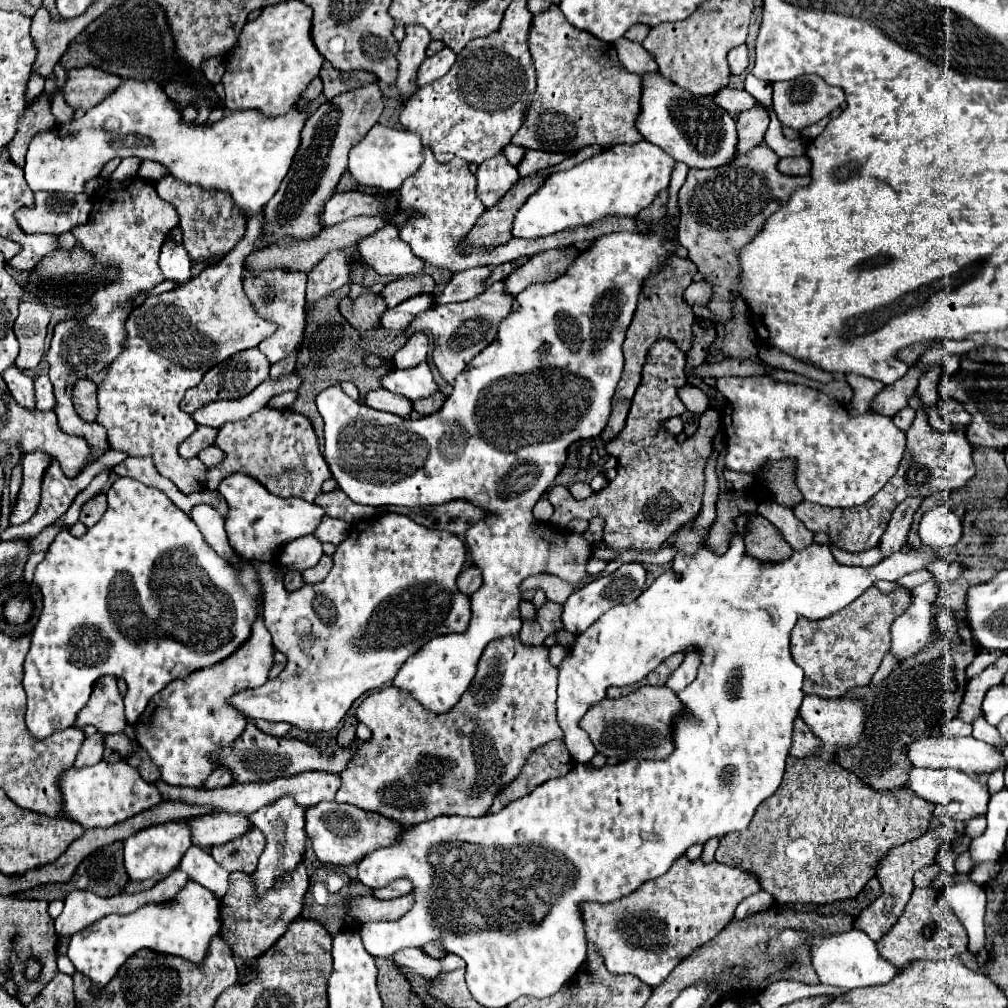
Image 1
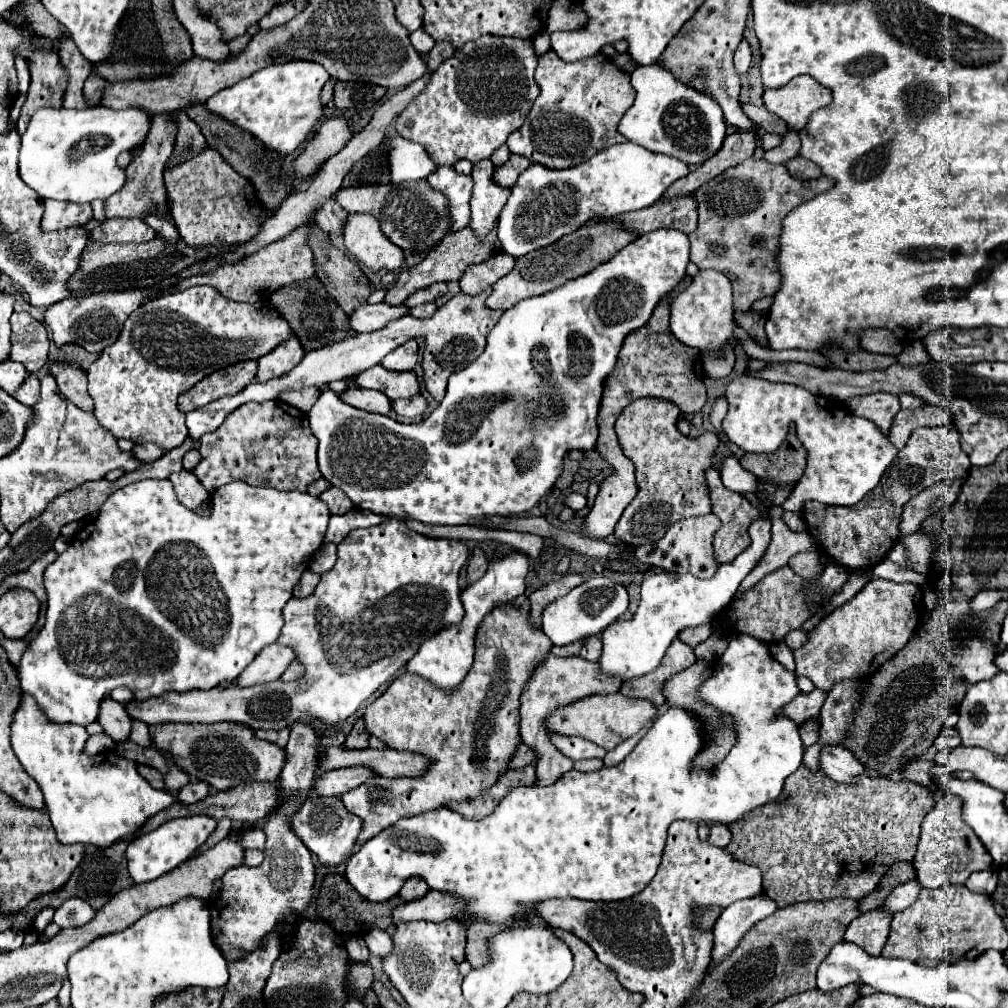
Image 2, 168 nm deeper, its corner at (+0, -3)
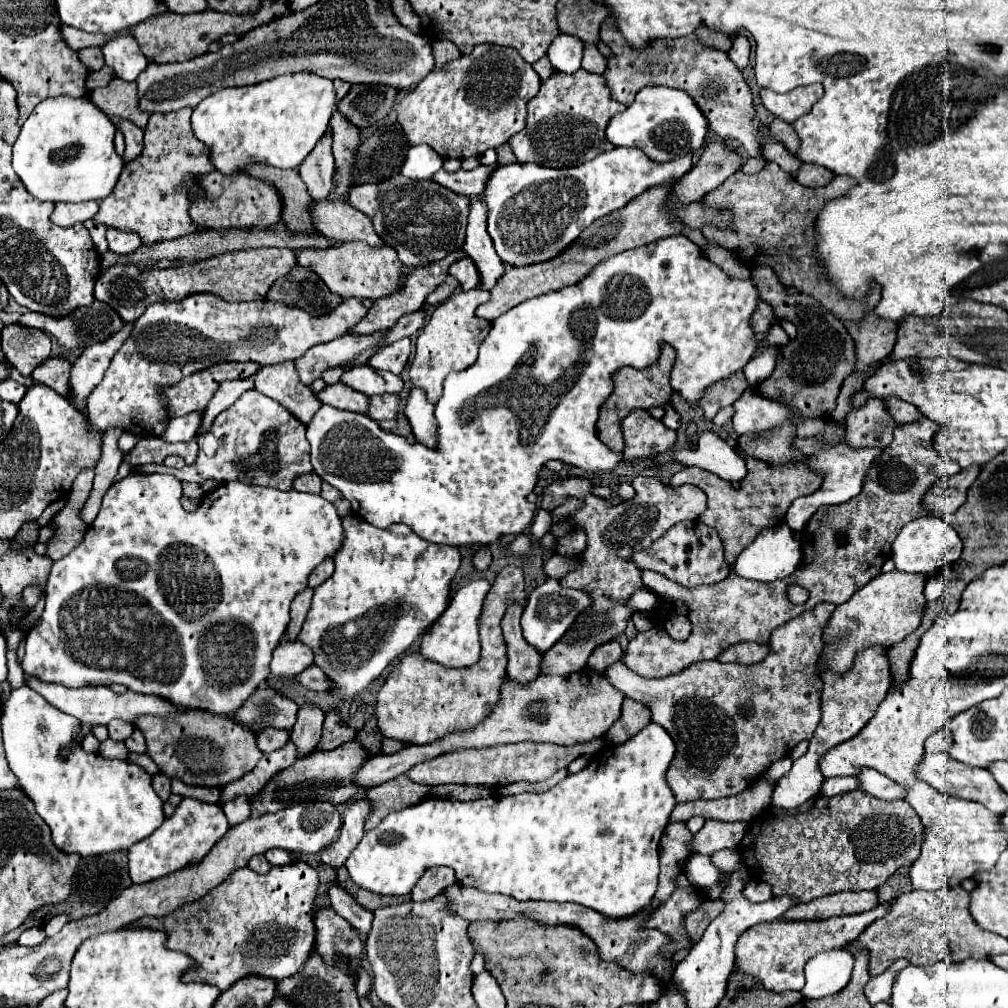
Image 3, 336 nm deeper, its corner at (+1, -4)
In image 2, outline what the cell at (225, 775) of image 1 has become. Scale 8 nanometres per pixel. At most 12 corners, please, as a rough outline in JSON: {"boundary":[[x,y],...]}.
{"boundary":[[189,782],[179,788],[177,800],[195,804],[209,794],[203,782]]}

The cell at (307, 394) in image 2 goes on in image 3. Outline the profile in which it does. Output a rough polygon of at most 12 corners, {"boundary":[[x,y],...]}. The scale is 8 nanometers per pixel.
{"boundary":[[294,361],[262,365],[254,387],[302,423],[322,405]]}

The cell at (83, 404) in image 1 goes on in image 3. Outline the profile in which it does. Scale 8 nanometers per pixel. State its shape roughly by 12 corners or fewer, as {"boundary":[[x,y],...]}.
{"boundary":[[50,357],[34,369],[34,381],[70,399],[70,361]]}

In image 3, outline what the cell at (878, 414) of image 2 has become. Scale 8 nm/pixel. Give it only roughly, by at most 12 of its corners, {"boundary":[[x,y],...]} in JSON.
{"boundary":[[884,399],[846,417],[852,447],[888,447],[894,427]]}

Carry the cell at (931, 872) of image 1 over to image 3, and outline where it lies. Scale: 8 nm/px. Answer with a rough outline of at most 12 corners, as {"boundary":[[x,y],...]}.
{"boundary":[[894,901],[826,921],[770,921],[736,945],[736,967],[770,991],[804,987],[804,965],[844,947]]}

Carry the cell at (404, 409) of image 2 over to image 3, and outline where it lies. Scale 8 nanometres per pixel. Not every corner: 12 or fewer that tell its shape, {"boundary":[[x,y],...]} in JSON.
{"boundary":[[398,395],[370,397],[374,421],[398,417]]}

